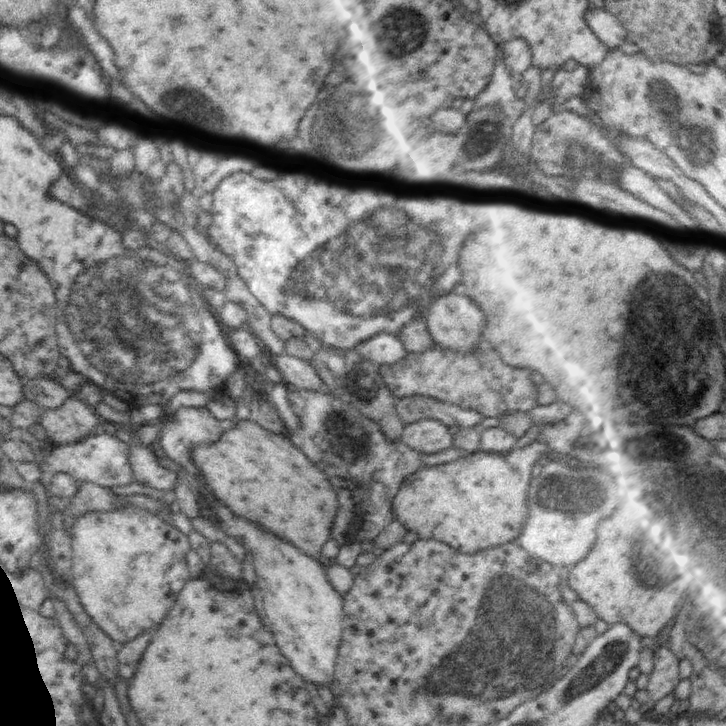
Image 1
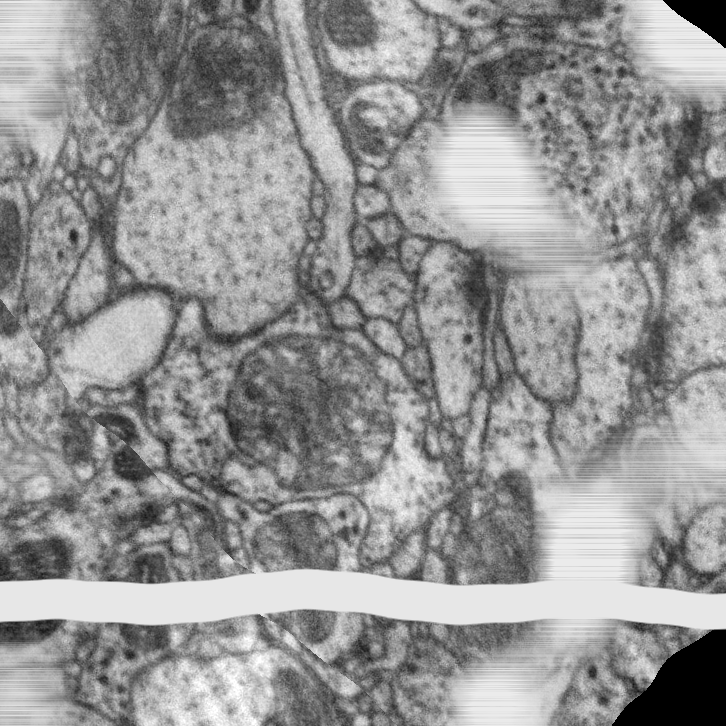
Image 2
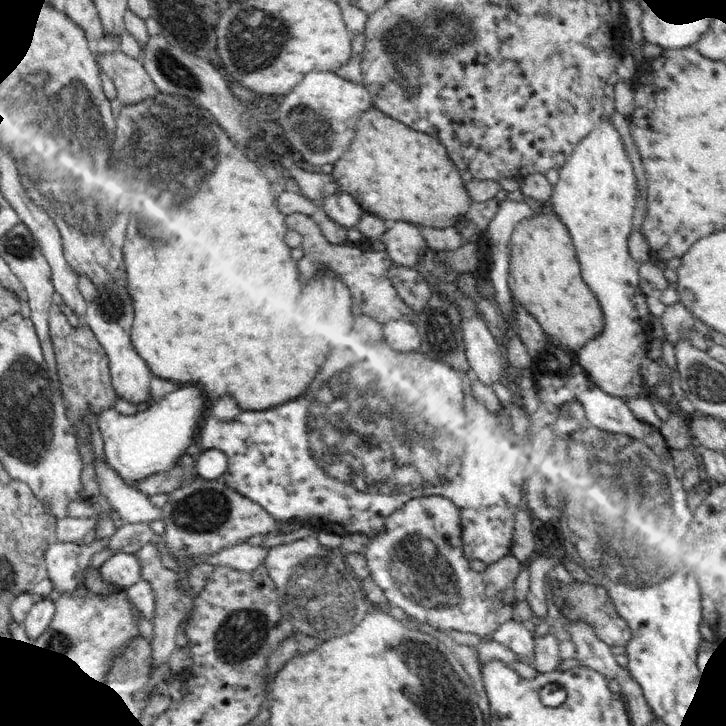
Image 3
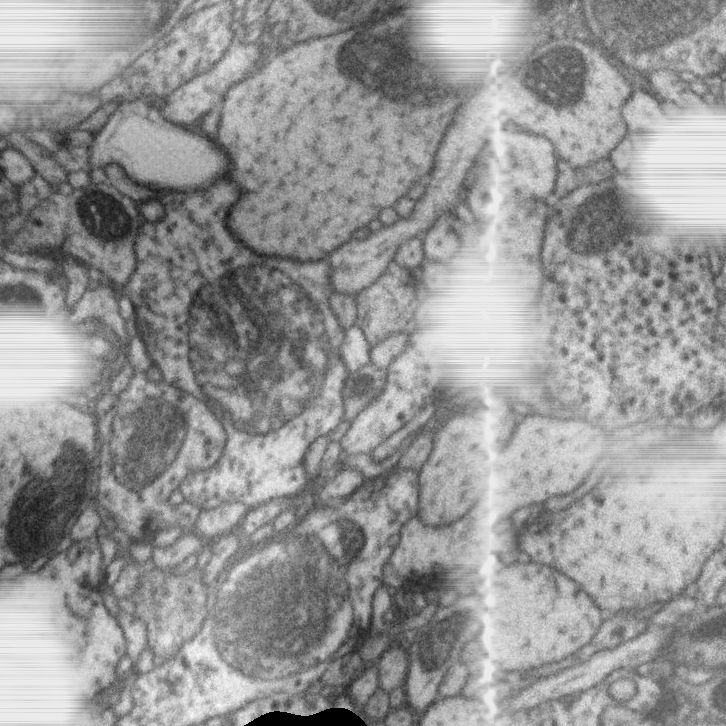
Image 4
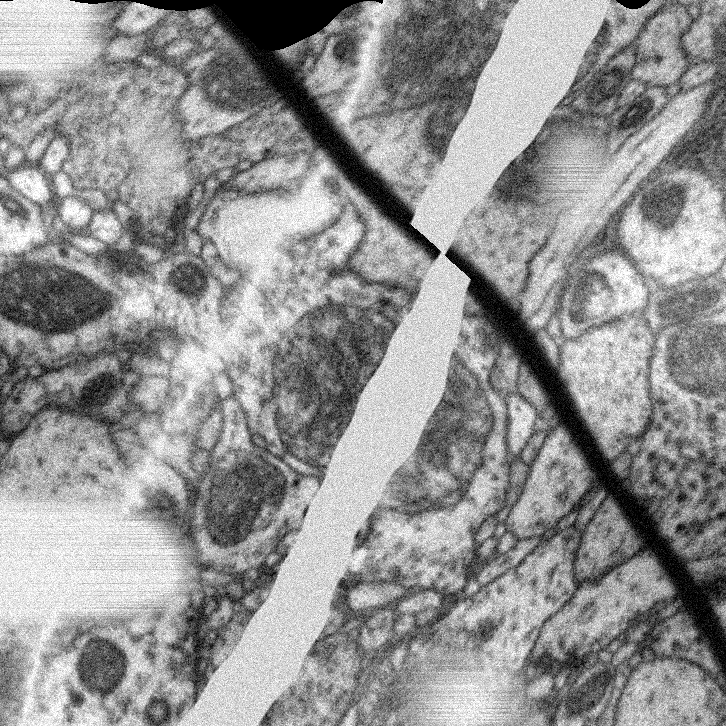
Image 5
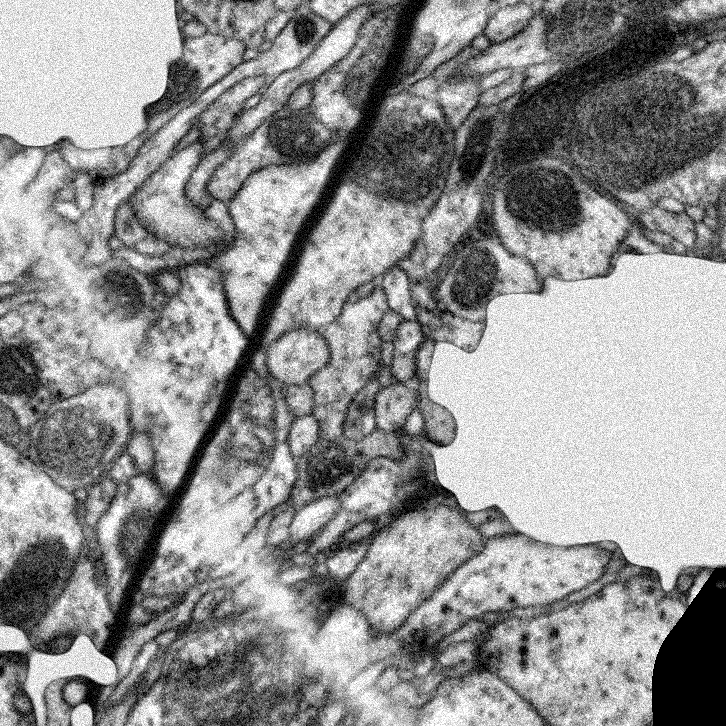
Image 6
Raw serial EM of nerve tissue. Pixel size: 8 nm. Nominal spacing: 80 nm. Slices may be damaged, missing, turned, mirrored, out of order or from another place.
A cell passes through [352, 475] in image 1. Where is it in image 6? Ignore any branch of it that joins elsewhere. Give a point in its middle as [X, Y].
[388, 487]

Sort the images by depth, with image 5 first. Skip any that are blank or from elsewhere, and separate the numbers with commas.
5, 2, 4, 3, 6, 1

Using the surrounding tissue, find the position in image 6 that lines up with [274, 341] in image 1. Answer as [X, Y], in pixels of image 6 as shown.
[262, 548]

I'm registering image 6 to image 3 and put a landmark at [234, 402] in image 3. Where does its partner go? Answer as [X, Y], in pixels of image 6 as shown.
[239, 285]

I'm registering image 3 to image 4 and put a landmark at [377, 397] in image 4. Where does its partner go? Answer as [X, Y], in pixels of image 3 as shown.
[454, 323]

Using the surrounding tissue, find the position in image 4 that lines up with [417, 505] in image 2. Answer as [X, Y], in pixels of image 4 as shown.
[269, 483]

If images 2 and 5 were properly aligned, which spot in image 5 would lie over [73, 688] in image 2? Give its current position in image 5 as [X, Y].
[2, 383]

